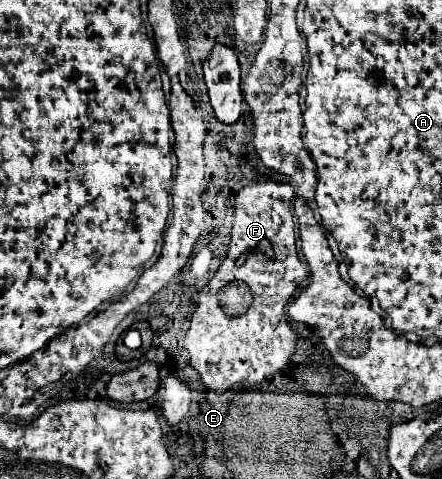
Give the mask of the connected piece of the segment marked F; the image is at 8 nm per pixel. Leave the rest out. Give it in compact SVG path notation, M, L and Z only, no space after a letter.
M252 182L236 194L236 220L232 228L232 242L228 254L216 276L200 292L192 324L186 334L186 350L190 364L200 372L208 390L224 394L234 384L262 384L272 374L286 368L296 348L296 330L286 320L286 305L298 288L295 278L306 277L307 270L298 260L296 232L290 212L294 192L290 184L280 182Z

